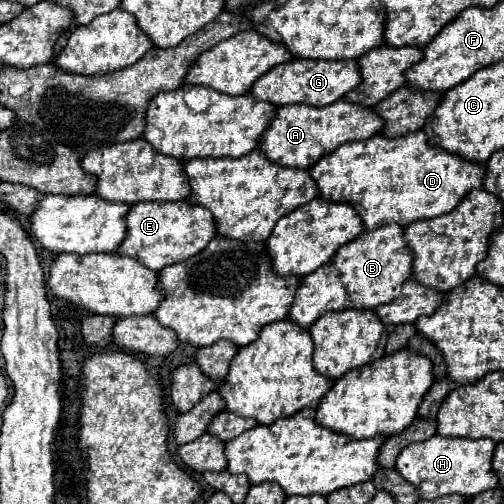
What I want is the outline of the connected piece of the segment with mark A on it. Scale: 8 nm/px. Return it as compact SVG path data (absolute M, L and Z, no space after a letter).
M344 98L320 108L308 104L292 104L278 108L278 116L264 132L260 148L268 156L268 160L278 162L282 166L312 168L322 156L334 152L338 146L352 140L372 138L384 128L382 124L384 120L374 112L374 108L352 104Z

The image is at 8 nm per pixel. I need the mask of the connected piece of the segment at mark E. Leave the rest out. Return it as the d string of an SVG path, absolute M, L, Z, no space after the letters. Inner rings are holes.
M138 202L128 214L128 236L120 244L120 256L132 256L146 268L160 272L164 266L182 262L198 254L216 236L214 216L208 208L190 202Z

